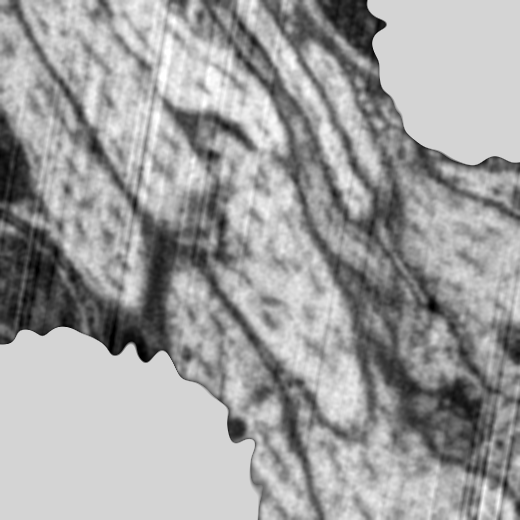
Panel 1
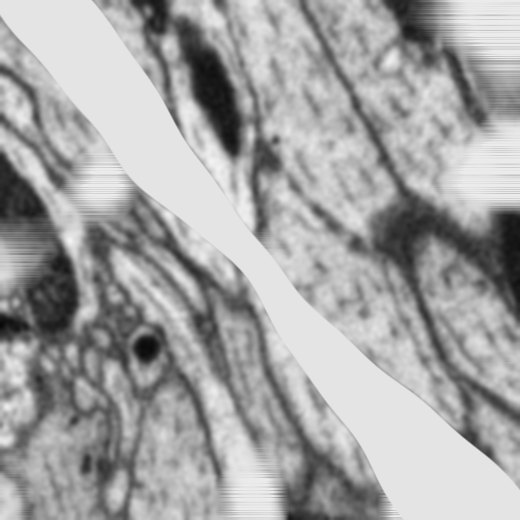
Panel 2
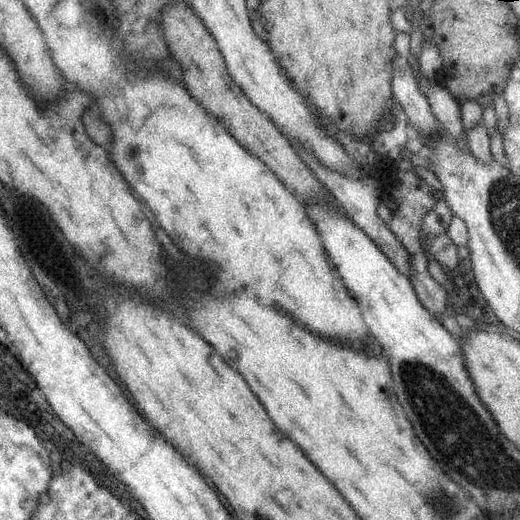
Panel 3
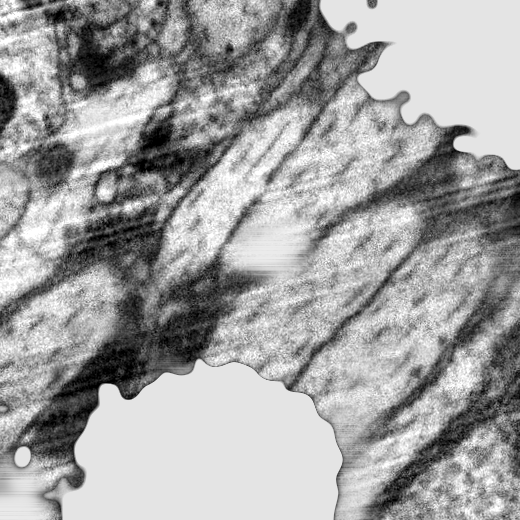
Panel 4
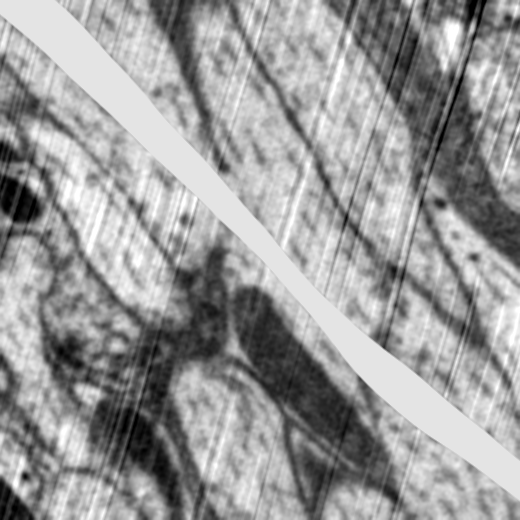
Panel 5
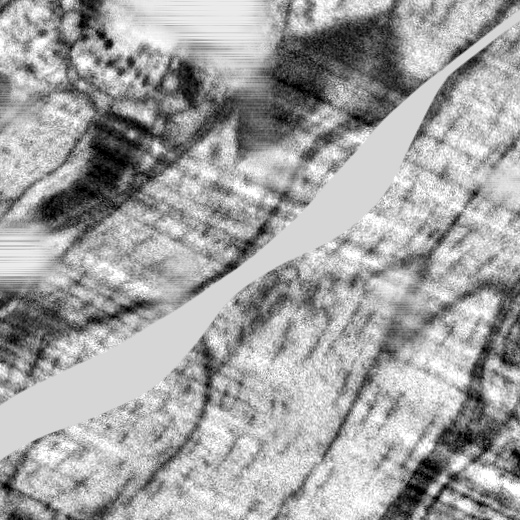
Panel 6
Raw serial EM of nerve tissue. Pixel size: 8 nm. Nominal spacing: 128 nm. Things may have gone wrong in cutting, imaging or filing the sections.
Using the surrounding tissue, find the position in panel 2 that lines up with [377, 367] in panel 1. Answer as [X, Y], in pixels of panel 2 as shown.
[323, 443]

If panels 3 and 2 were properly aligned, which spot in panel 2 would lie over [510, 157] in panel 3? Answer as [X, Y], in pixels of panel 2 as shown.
[50, 362]

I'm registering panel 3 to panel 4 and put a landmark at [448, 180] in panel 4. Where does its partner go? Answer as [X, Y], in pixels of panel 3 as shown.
[112, 206]

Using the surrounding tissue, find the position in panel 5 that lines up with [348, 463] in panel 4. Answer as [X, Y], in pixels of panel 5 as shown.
[454, 216]

